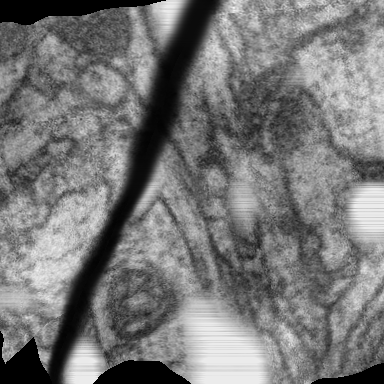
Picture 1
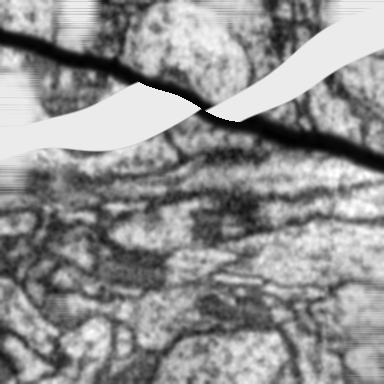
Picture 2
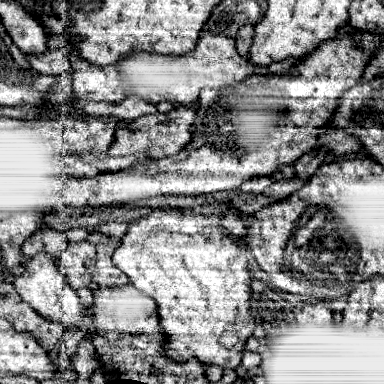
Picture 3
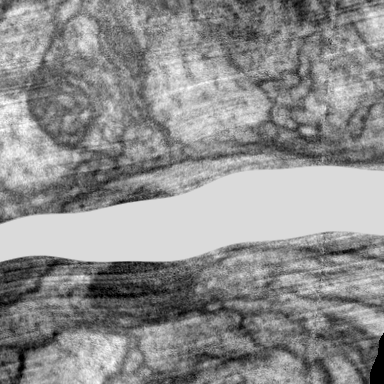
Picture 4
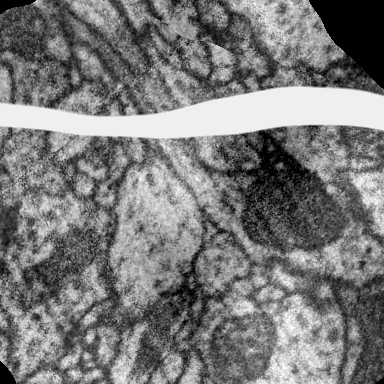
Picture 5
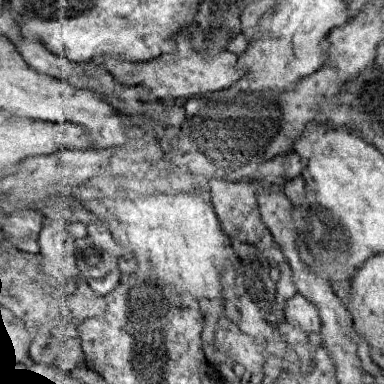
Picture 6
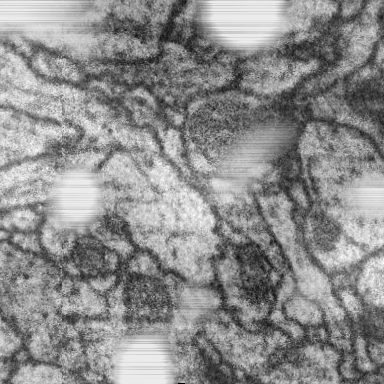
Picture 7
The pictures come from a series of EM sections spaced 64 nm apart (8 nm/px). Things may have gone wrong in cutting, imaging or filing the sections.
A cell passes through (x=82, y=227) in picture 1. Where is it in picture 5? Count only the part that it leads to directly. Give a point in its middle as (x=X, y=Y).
(x=159, y=225)

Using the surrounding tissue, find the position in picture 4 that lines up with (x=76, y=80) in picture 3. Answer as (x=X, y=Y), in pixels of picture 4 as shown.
(x=300, y=333)

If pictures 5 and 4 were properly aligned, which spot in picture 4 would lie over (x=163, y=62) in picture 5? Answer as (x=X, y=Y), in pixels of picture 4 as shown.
(x=319, y=259)

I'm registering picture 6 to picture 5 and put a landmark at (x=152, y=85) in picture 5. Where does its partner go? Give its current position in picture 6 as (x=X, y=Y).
(x=77, y=187)

